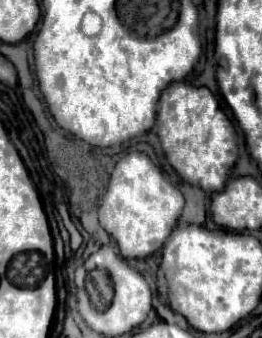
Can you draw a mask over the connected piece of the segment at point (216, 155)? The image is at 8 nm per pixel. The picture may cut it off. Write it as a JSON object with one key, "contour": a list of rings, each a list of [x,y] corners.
{"contour":[[[184,81],[170,83],[160,97],[158,109],[158,137],[168,163],[176,173],[204,191],[222,191],[236,163],[238,149],[234,141],[234,125],[218,107],[216,97],[206,87],[192,87]]]}

